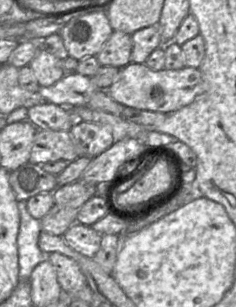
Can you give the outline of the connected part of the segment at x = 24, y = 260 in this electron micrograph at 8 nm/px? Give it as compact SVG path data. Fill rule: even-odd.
M18 201L20 224L17 236L19 281L29 281L33 269L47 258L38 246L42 232L40 220L27 211L27 202Z

